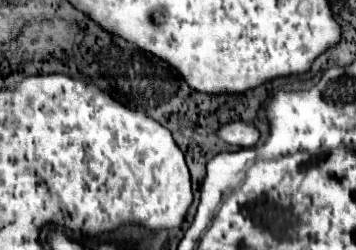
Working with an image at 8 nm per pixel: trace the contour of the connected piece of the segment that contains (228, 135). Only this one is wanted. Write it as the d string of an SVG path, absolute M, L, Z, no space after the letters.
M230 122L222 126L218 134L224 142L238 146L238 148L252 148L260 138L260 130L246 122Z

